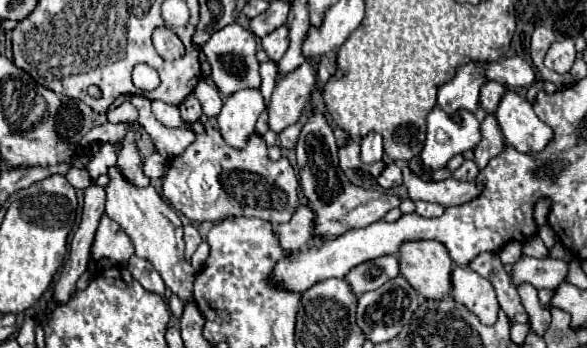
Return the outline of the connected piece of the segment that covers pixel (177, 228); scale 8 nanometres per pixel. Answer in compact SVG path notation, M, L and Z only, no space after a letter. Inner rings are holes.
M117 167L109 169L111 183L105 187L107 191L107 205L105 211L111 219L115 219L123 231L129 235L135 253L143 259L147 259L163 277L165 285L181 297L181 301L191 301L193 299L193 281L195 281L195 269L183 259L183 225L175 209L167 203L163 203L161 195L155 191L155 187L145 187L139 189L131 185L127 179L121 177Z

